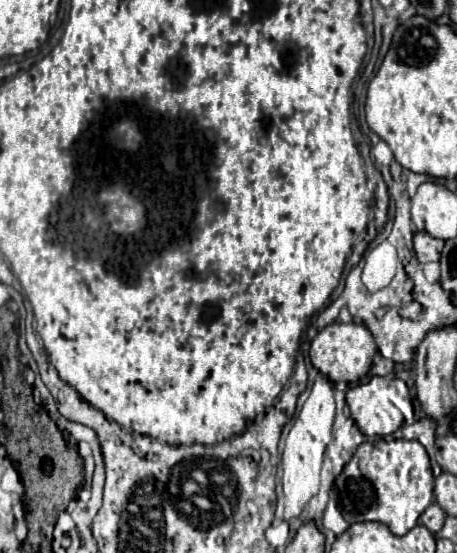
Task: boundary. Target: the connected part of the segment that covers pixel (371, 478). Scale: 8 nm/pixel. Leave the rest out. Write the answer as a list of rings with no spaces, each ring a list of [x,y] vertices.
[[[384,440],[364,442],[358,446],[352,460],[336,476],[340,494],[340,510],[348,524],[378,520],[384,522],[392,534],[404,536],[416,524],[420,514],[432,504],[434,476],[430,458],[418,440]]]

